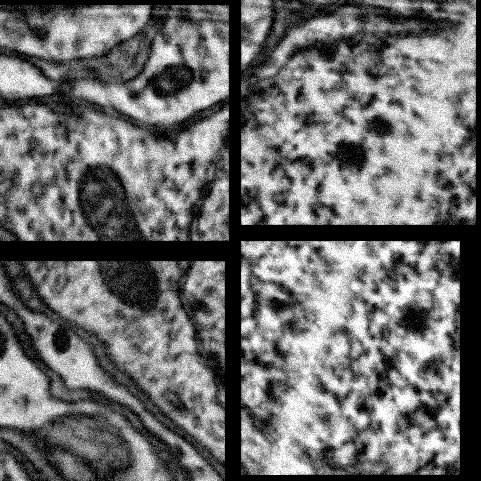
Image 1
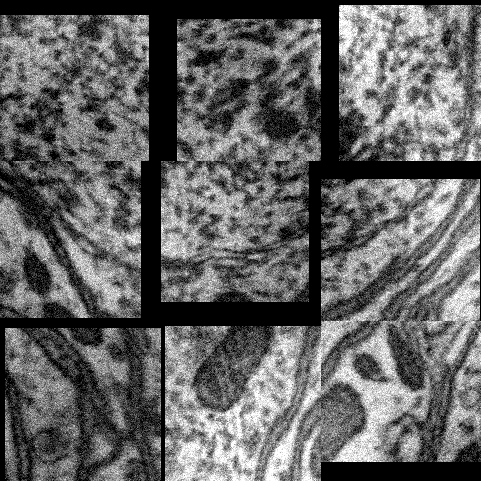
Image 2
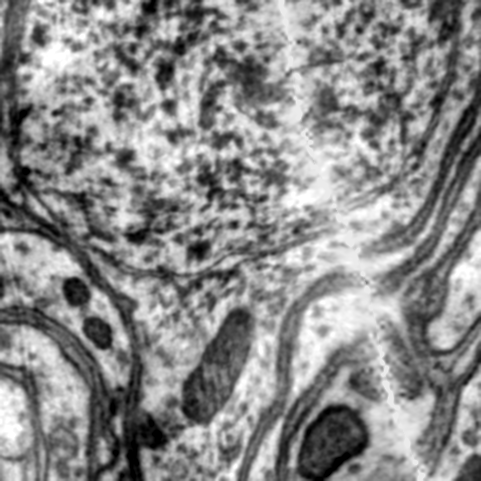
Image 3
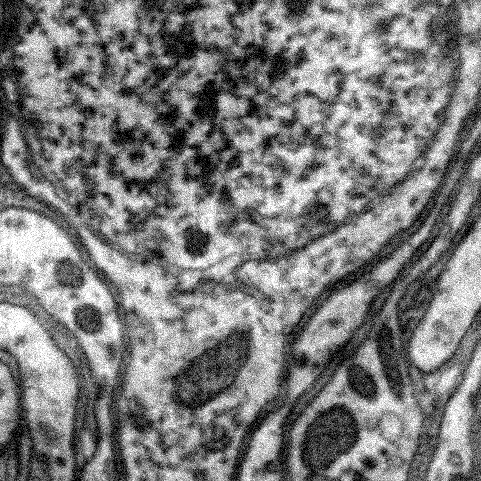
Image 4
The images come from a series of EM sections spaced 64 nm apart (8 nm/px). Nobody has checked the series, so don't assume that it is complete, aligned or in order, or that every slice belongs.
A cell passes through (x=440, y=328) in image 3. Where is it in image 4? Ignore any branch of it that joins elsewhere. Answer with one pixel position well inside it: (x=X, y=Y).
(x=465, y=286)

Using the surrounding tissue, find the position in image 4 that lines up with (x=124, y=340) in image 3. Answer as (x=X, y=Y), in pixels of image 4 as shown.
(x=114, y=327)

